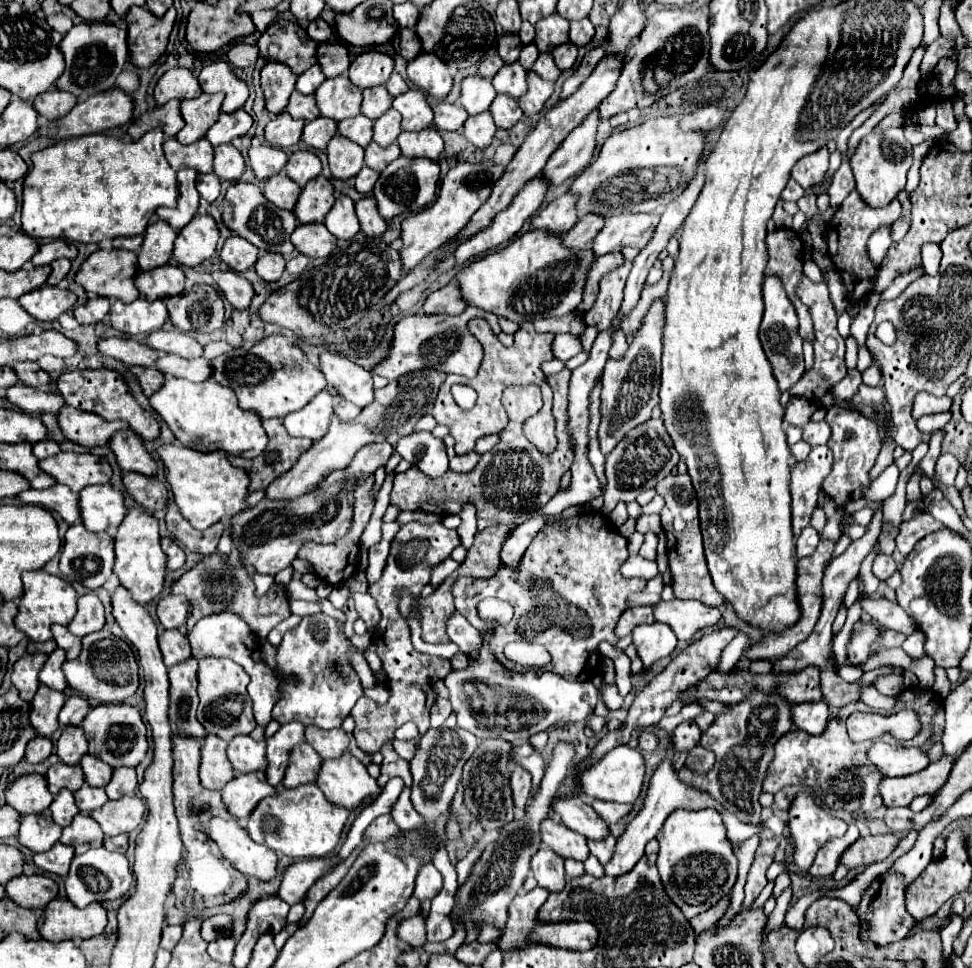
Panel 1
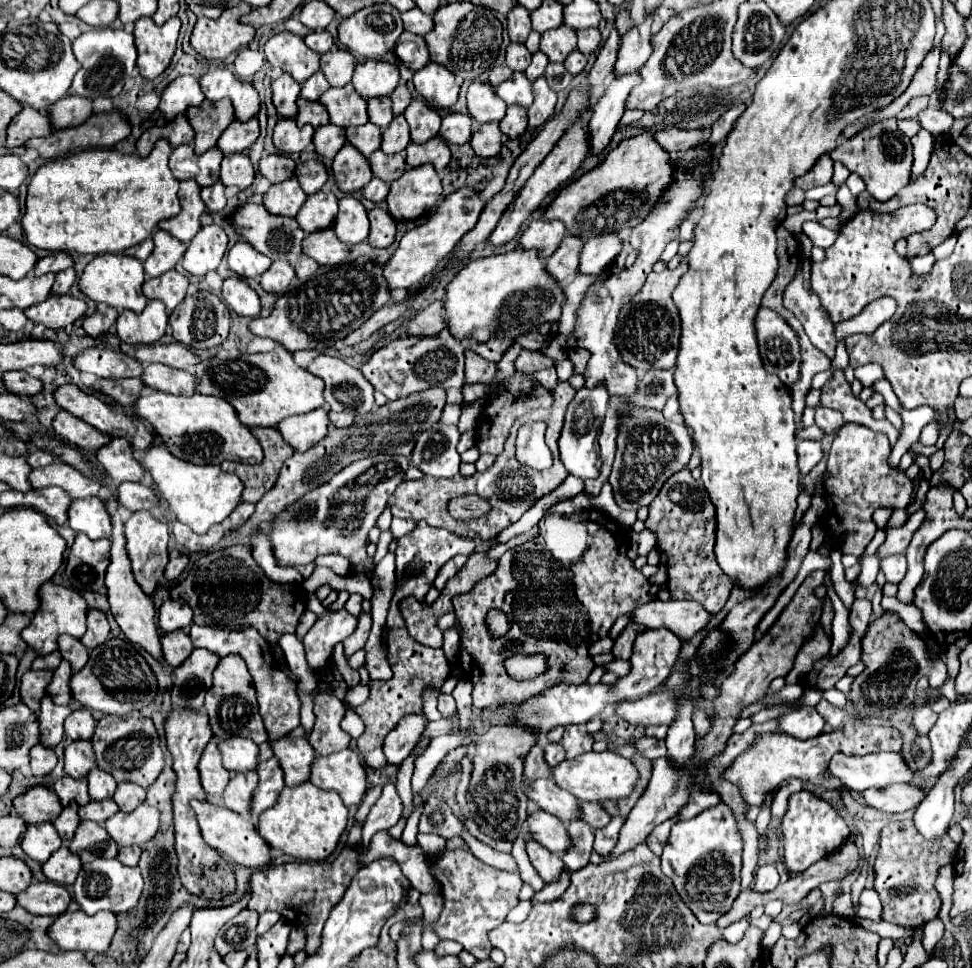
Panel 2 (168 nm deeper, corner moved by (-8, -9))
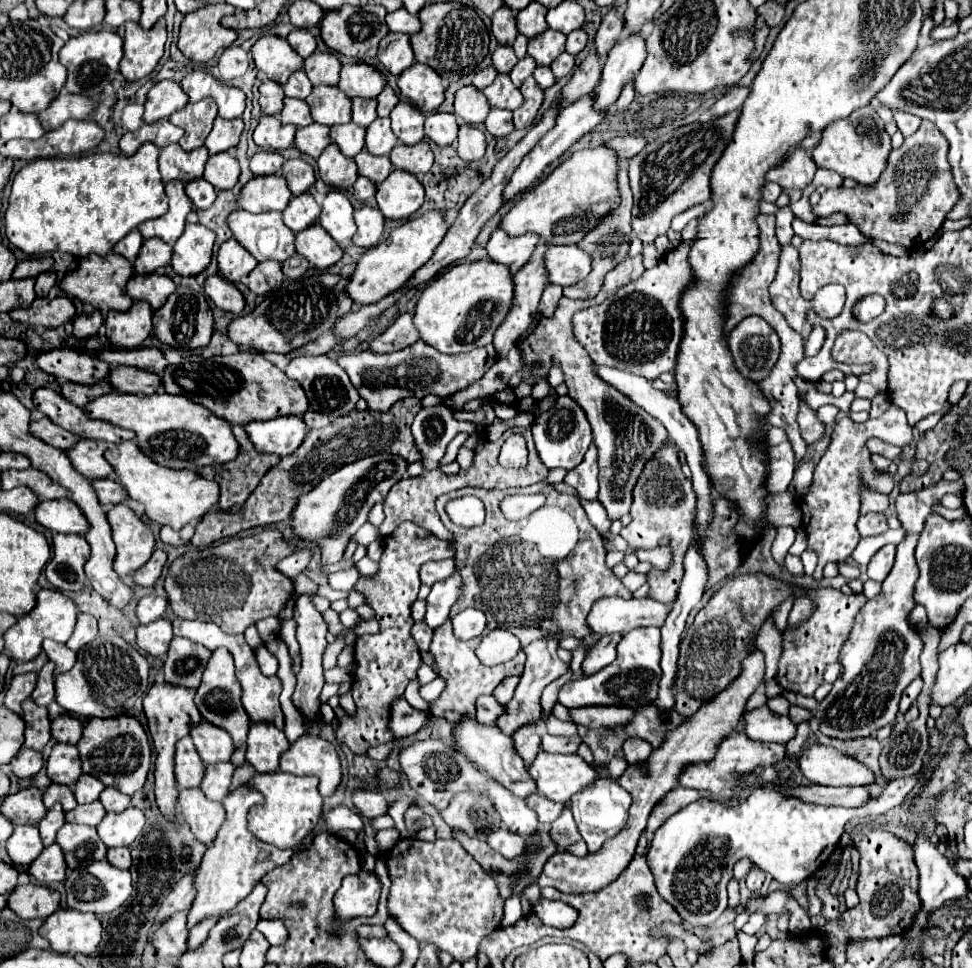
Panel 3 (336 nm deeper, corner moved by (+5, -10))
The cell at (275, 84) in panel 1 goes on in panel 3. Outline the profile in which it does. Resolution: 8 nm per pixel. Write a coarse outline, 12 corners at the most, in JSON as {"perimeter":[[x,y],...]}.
{"perimeter":[[278,82],[260,84],[262,114],[280,114],[284,90]]}

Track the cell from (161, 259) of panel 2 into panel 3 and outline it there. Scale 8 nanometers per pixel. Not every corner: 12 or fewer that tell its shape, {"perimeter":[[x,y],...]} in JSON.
{"perimeter":[[160,238],[144,240],[134,260],[136,274],[162,270],[172,246]]}

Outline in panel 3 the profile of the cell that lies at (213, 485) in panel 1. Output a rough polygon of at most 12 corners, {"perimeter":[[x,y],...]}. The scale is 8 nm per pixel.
{"perimeter":[[134,442],[104,458],[128,496],[164,526],[198,522],[218,484],[170,470]]}

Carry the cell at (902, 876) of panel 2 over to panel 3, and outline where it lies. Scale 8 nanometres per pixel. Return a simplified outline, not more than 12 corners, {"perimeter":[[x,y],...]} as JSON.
{"perimeter":[[860,842],[860,902],[820,930],[828,948],[904,934],[920,908],[912,846]]}

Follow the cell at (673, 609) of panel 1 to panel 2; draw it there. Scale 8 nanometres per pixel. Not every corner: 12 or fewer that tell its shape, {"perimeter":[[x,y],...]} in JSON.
{"perimeter":[[651,601],[631,613],[649,629],[693,639],[711,621],[695,601]]}

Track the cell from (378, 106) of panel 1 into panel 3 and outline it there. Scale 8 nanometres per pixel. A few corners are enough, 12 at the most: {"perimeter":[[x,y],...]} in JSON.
{"perimeter":[[352,100],[352,120],[362,128],[376,120],[376,102]]}

